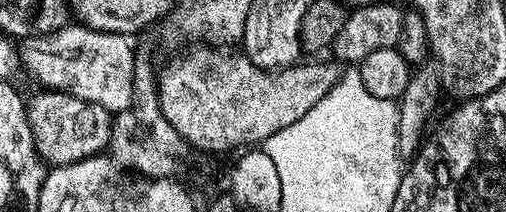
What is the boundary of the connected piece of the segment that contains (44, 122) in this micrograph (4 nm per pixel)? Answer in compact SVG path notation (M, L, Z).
M47 89L39 92L26 103L28 121L32 136L36 142L36 151L40 158L44 160L49 168L70 165L74 161L89 159L92 155L99 155L107 148L110 137L112 136L113 112L102 109L102 105L94 105L90 101L82 101L73 95L67 95L65 91L49 91Z

